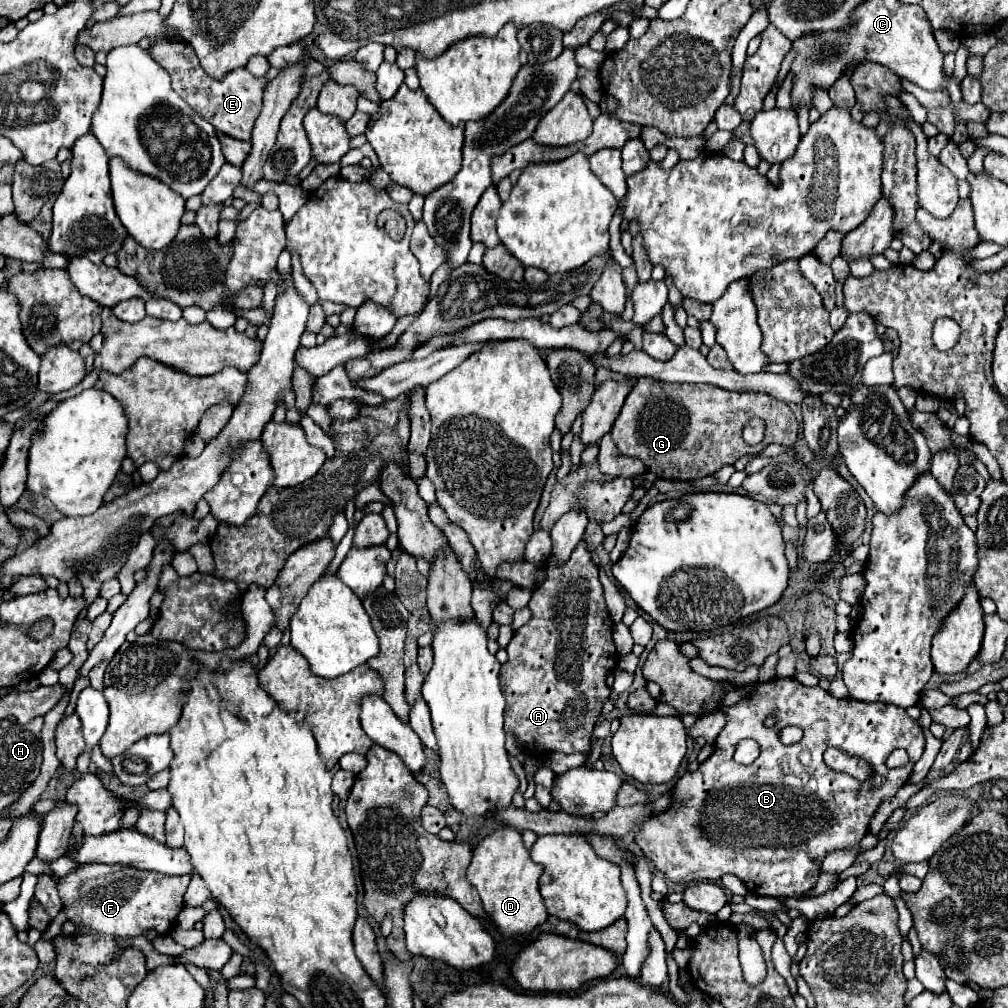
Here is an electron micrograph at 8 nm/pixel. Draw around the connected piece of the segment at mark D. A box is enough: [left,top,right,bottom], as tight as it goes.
[467,827,549,939]

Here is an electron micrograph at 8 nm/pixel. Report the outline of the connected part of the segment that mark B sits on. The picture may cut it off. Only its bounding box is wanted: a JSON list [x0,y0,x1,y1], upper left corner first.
[635,677,925,899]

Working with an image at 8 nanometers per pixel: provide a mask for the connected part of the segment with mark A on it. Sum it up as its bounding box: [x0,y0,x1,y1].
[499,541,619,755]

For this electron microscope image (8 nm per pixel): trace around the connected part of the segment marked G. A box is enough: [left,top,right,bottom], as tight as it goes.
[611,377,797,481]

